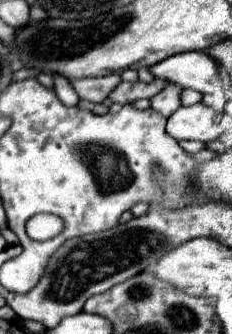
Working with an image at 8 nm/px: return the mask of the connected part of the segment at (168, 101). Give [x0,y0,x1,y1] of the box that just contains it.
[151,85,181,117]

